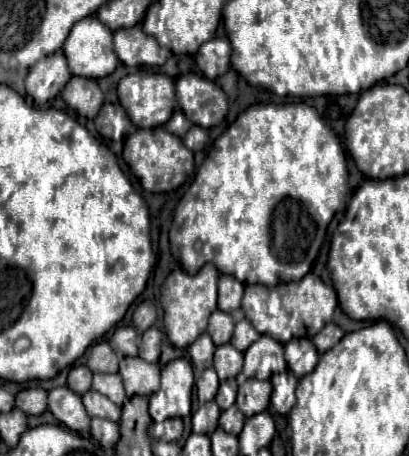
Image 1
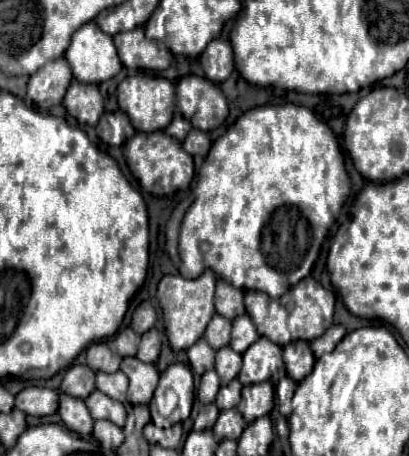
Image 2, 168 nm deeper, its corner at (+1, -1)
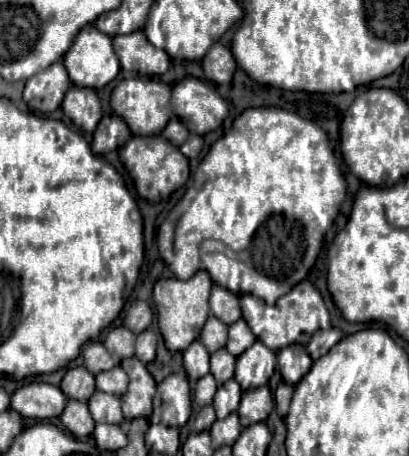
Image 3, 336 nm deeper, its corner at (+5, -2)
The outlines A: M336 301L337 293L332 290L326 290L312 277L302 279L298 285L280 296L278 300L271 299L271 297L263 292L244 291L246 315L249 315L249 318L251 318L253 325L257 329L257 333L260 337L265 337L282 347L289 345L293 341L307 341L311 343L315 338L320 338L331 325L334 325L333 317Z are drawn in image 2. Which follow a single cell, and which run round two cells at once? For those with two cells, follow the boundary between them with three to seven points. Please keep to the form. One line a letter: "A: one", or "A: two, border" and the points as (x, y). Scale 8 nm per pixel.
A: one

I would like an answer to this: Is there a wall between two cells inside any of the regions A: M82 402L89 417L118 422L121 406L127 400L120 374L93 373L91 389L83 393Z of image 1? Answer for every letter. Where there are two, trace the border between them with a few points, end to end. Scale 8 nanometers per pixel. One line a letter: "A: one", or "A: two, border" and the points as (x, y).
A: two, border (91, 388), (101, 392), (120, 406)

